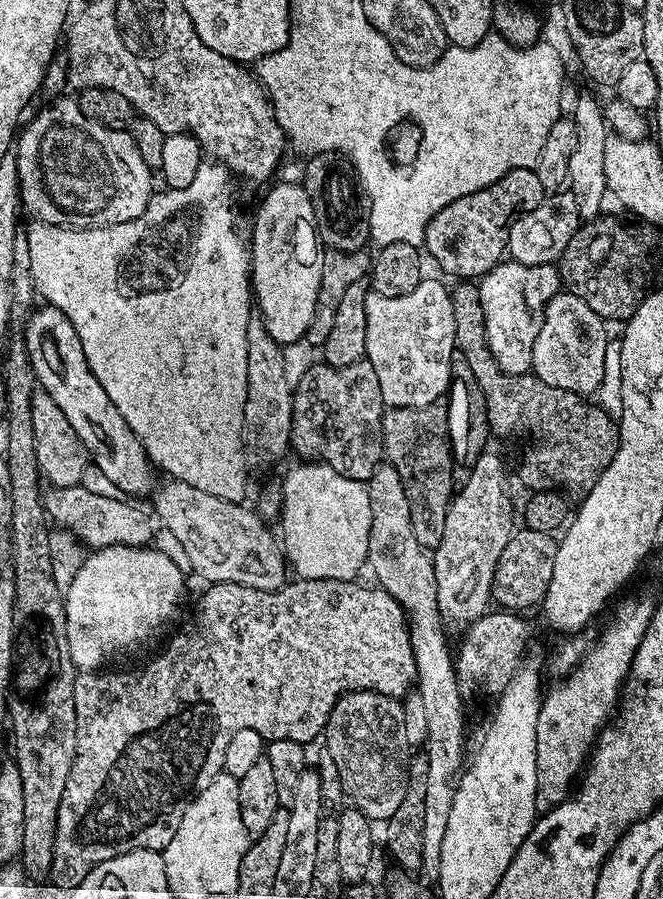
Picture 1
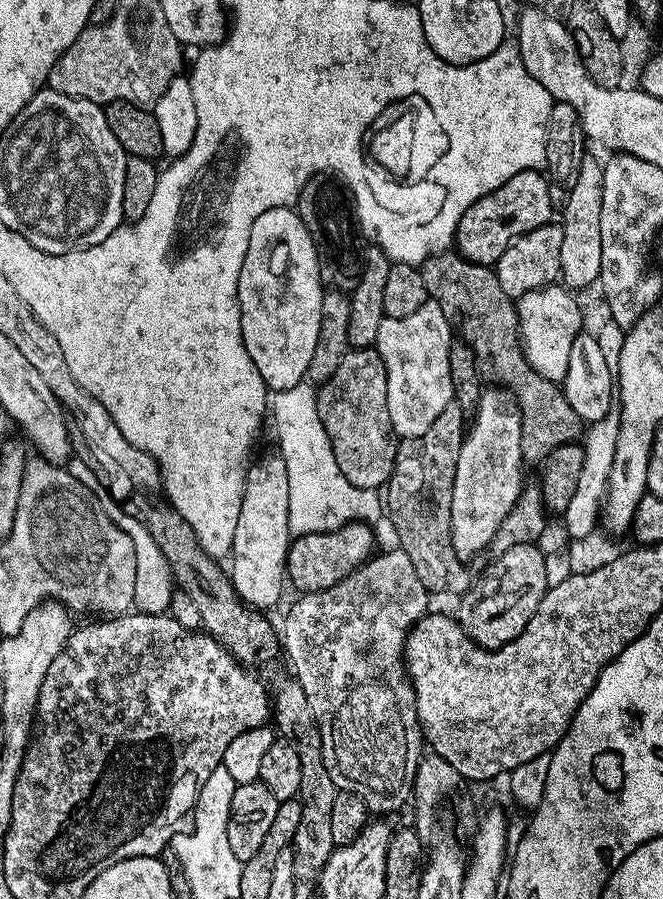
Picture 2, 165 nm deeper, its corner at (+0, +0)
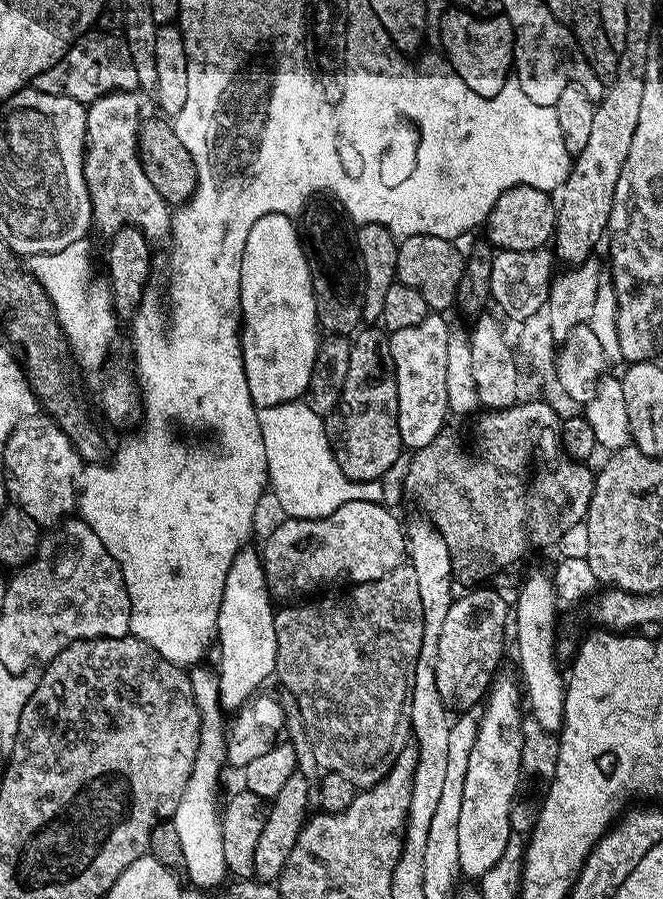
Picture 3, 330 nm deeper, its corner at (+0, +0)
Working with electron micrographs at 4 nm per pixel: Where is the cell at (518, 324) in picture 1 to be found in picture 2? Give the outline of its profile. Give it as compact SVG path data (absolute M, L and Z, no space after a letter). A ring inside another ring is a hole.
M553 282L544 288L530 290L515 301L520 327L520 346L524 350L524 356L530 362L530 366L538 370L538 374L542 374L542 378L547 380L562 382L566 378L566 366L570 362L570 346L574 346L577 336L582 332L580 323L583 322L584 316L580 313L579 302L572 296L575 295L569 289Z

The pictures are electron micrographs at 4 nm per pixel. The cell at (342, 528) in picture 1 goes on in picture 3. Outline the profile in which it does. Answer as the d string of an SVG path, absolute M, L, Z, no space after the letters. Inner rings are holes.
M300 400L266 406L258 411L262 446L266 446L270 492L276 495L285 517L321 520L351 500L379 504L385 499L380 480L351 480L342 474L332 453L324 421L325 417L310 410L310 406Z

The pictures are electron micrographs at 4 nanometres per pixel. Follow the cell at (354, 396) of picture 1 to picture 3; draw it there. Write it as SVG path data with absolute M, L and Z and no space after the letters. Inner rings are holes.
M364 326L355 333L351 341L350 370L346 370L346 386L342 386L340 401L334 406L334 410L328 413L324 421L324 429L328 435L328 441L332 447L334 458L351 480L380 480L400 460L402 445L398 434L398 386L396 374L392 371L385 353L376 345L381 329L376 326Z

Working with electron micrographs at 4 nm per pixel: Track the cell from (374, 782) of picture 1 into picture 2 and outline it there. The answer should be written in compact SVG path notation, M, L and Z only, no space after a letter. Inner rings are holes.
M392 546L389 552L382 552L373 555L372 559L366 561L358 570L354 570L349 576L342 578L342 582L321 592L306 592L297 595L292 609L284 616L284 632L282 628L282 652L287 663L288 660L292 663L291 675L295 676L296 681L304 688L306 702L310 702L310 710L314 714L316 725L322 734L322 758L326 762L326 770L330 770L330 778L334 778L337 789L352 791L362 798L362 802L366 804L369 813L372 814L396 812L404 803L409 803L412 800L412 783L416 780L416 771L422 755L422 747L420 748L422 733L416 713L412 680L408 677L407 668L404 667L404 644L408 641L408 634L414 625L430 612L430 608L428 608L430 593L426 587L422 586L421 579L418 578L409 556L399 546Z

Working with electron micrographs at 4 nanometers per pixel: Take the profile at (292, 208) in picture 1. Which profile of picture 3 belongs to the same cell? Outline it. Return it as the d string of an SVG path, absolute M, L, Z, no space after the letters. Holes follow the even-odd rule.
M283 212L266 214L258 218L254 226L250 226L240 254L240 315L240 349L244 355L244 373L250 386L250 398L256 403L257 409L300 400L310 382L310 370L314 370L318 325L310 270L300 244L297 225L291 215Z

